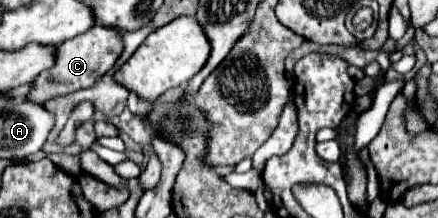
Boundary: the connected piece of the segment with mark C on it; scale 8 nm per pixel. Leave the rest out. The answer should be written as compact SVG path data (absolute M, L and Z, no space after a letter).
M93 25L87 33L81 33L73 39L65 41L63 45L59 45L59 49L55 51L53 69L47 69L45 73L41 73L39 77L33 79L31 93L27 95L27 101L43 105L49 99L91 87L101 75L105 75L113 67L113 63L117 61L121 51L123 51L123 41L121 41L117 31Z

